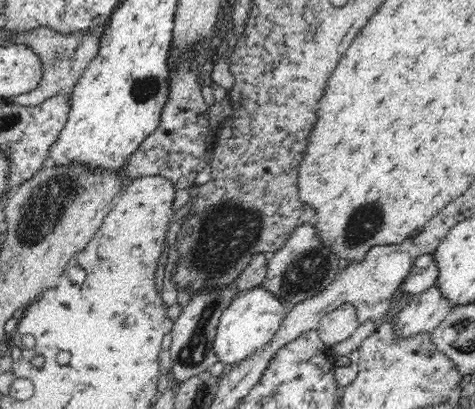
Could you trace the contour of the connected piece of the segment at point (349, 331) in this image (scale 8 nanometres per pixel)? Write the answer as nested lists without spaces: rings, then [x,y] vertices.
[[[345,302],[328,314],[325,314],[318,323],[317,331],[320,339],[329,347],[337,342],[348,340],[359,326],[356,307]]]

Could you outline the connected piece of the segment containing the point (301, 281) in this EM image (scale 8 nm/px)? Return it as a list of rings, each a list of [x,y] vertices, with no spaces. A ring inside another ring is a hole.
[[[306,223],[301,227],[296,227],[285,240],[284,246],[270,255],[268,272],[266,272],[262,287],[270,289],[270,292],[294,304],[324,290],[339,270],[340,257],[334,253],[332,247],[322,243],[316,224]]]

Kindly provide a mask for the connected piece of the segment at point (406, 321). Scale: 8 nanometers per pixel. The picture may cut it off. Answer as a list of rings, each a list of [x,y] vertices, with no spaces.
[[[432,285],[414,294],[410,304],[396,314],[398,335],[413,335],[419,332],[432,332],[451,311],[452,301],[440,291],[440,286]]]

